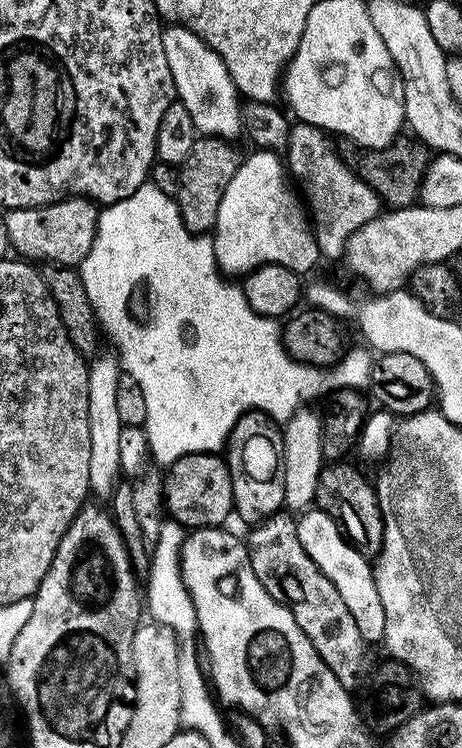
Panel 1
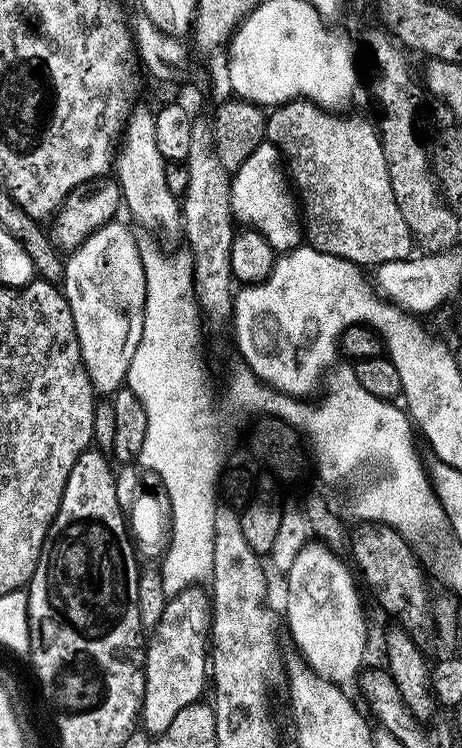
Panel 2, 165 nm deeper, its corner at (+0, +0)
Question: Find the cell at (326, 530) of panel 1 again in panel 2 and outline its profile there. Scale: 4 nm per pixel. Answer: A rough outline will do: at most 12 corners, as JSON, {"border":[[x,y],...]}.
{"border":[[310,542],[288,632],[323,680],[355,685],[368,648],[357,577]]}

